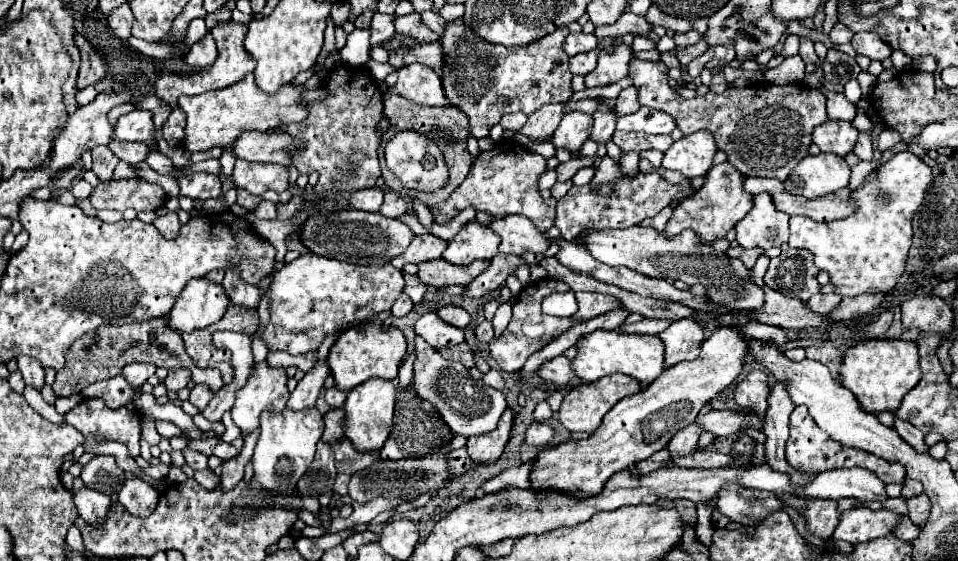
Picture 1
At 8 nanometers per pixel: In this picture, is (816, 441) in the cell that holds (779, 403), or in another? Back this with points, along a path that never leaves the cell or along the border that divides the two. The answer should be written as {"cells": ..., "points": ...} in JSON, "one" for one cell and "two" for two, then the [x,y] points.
{"cells":"two","points":[[795,405],[794,411],[789,417],[789,436],[785,445],[785,457],[792,468],[800,472],[812,474]]}

